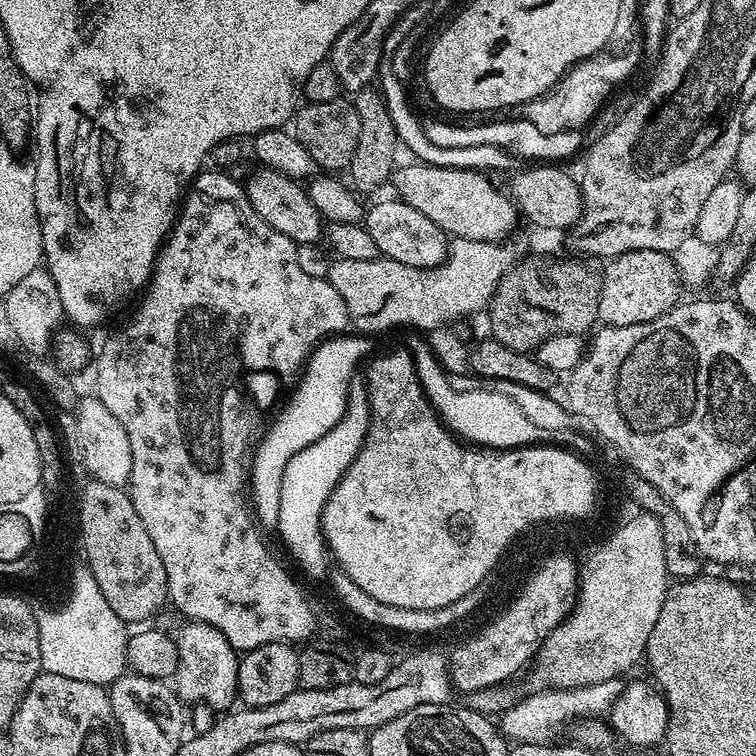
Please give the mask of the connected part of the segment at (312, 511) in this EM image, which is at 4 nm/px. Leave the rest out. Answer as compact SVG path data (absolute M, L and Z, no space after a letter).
M360 374L352 377L348 387L347 411L337 422L333 430L320 436L318 440L300 450L286 464L282 476L281 505L277 533L290 552L293 560L306 571L312 580L325 581L330 568L330 554L321 530L321 514L333 492L334 486L341 480L342 474L352 465L361 449L361 444L369 430L369 390L367 379Z

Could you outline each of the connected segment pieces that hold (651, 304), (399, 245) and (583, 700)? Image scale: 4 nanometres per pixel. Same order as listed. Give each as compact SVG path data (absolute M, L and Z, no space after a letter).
M659 248L634 250L613 256L605 264L608 265L602 268L602 294L598 298L601 325L617 328L650 322L675 308L681 299L682 277L667 251Z
M391 198L392 200L380 200L376 205L365 211L363 218L364 229L374 238L374 246L387 259L394 262L402 262L406 266L418 266L419 268L433 268L438 266L448 257L449 237L426 214L414 210L414 206L407 204L405 200Z
M619 679L598 682L581 688L545 688L543 690L529 691L525 700L517 699L509 708L505 708L498 720L498 727L509 741L522 744L550 744L557 739L556 736L568 723L579 721L581 718L600 718L611 713L612 703L618 698L622 687Z

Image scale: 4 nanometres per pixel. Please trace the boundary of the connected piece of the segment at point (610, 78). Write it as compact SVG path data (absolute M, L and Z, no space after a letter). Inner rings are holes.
M626 52L616 56L597 54L588 60L581 60L577 65L565 73L563 79L551 92L538 100L528 100L526 103L516 104L502 110L505 120L528 120L538 127L542 134L564 133L580 129L598 110L612 91L623 79L628 79L634 72L639 53Z

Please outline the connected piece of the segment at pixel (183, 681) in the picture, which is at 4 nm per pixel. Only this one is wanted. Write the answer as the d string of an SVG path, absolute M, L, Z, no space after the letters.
M188 620L180 628L180 633L175 633L176 649L178 650L178 662L174 671L174 691L181 701L192 704L209 704L212 708L228 710L233 707L232 699L237 699L236 683L238 682L238 652L226 642L226 638L218 629L209 624L203 624L197 620Z

